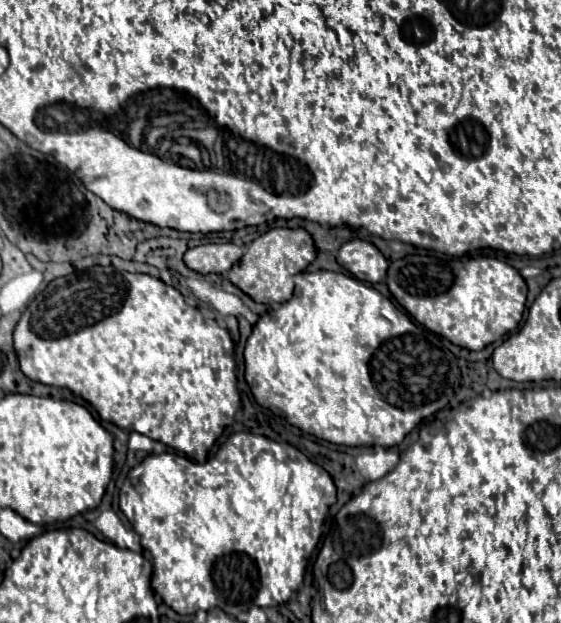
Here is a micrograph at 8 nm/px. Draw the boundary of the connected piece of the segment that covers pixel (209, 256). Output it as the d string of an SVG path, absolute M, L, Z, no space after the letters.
M221 243L221 245L199 245L193 249L187 249L183 255L185 265L201 275L209 273L227 273L233 263L237 263L243 255L243 249L235 243Z

